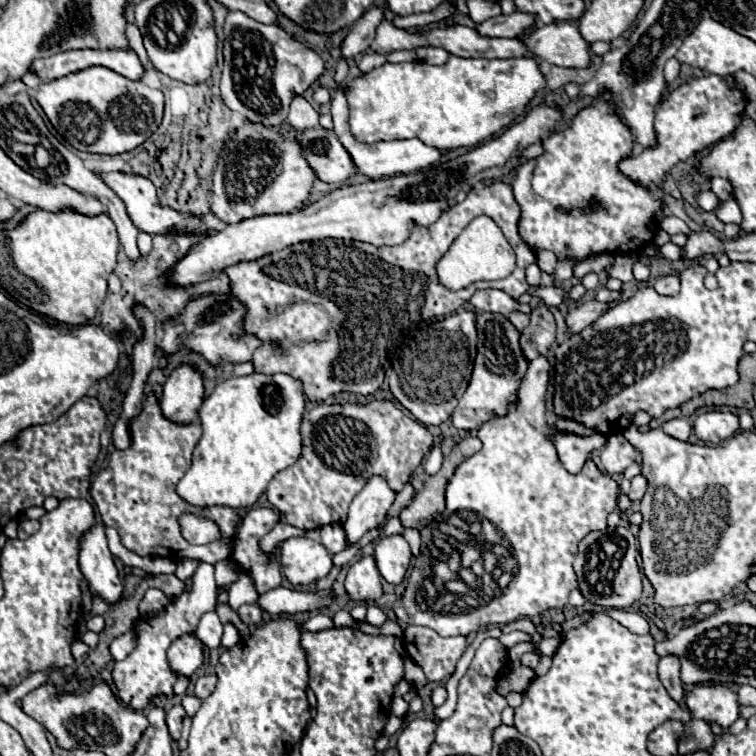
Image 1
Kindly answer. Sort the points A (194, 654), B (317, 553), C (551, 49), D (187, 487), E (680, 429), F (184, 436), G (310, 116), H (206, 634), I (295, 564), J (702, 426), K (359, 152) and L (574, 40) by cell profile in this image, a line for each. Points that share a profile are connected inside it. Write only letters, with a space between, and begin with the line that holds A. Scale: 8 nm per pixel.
A
B I
C L
D
E
F
G
H
J
K

